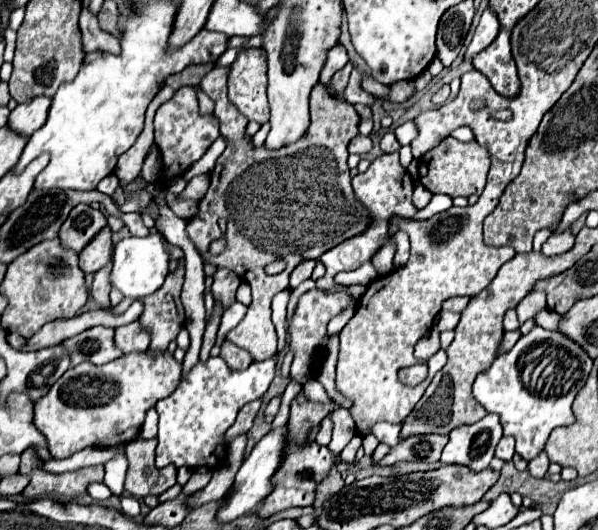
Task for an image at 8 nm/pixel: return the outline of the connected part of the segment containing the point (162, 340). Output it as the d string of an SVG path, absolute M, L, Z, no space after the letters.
M180 261L180 269L170 273L164 285L142 299L144 311L140 315L142 325L150 329L152 351L166 351L168 343L176 339L178 331L184 327L184 307L180 303L180 289L184 281L184 261Z

